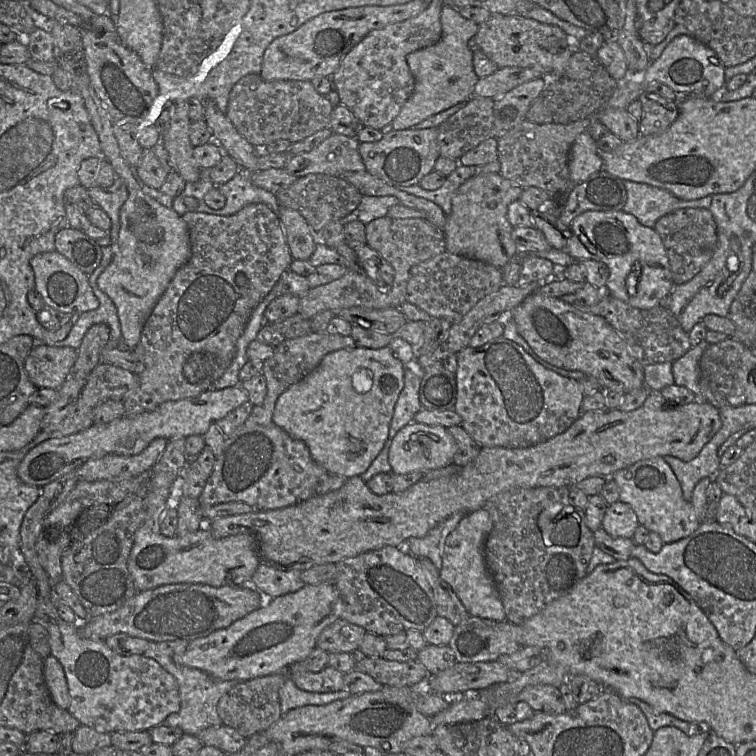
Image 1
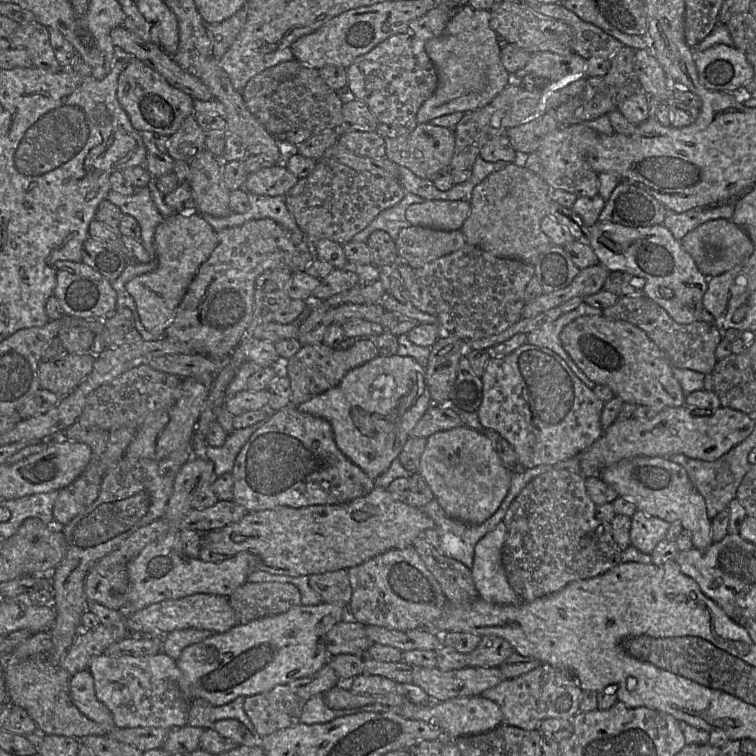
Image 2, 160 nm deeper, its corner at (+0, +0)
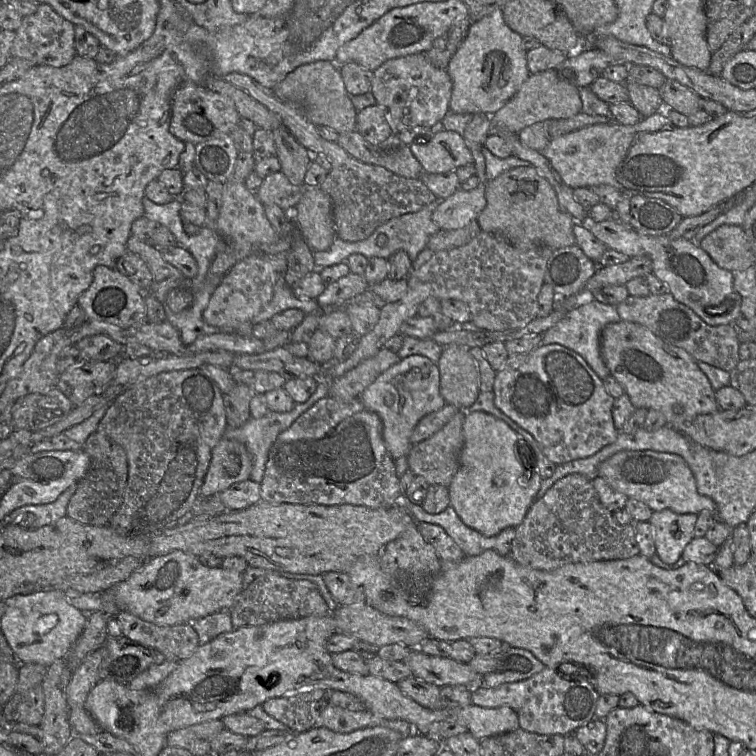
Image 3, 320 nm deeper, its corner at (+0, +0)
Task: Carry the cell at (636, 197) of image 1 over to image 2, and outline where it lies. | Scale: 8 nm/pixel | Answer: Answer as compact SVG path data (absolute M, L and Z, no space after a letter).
M725 202L708 207L696 207L681 213L668 211L662 225L669 229L677 240L681 240L701 224L713 219L731 219L733 214L734 205Z

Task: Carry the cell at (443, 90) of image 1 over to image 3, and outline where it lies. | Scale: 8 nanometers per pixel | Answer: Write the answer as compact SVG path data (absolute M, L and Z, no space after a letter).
M502 8L471 23L447 67L453 83L450 112L492 115L506 105L530 76L522 40L523 36L505 23Z

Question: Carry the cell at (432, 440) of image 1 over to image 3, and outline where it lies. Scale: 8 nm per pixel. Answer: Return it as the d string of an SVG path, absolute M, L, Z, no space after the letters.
M467 412L462 430L464 436L464 444L459 455L459 468L456 474L454 475L451 483L447 487L449 491L450 506L453 507L459 518L463 521L463 523L466 526L476 530L483 536L495 536L506 528L516 528L518 525L522 523L531 505L537 499L537 494L541 487L542 478L537 473L535 473L534 470L531 471L531 469L527 469L525 467L525 464L529 463L529 459L533 464L535 464L535 456L533 455L532 450L529 447L529 452L527 453L528 459L517 456L516 444L521 436L518 435L506 422L488 413Z

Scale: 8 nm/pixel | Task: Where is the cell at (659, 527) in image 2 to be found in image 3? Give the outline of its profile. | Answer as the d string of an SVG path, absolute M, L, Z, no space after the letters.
M669 509L653 512L649 523L654 528L656 555L666 564L675 564L694 538L696 514L678 514Z

